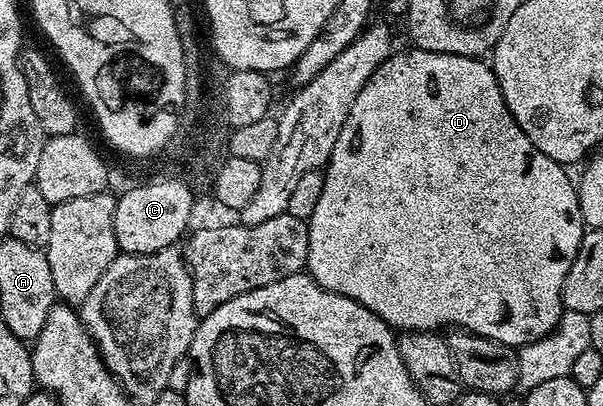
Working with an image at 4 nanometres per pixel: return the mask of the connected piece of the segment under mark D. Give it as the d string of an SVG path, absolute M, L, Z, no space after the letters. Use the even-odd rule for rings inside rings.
M418 48L410 49L405 51L404 54L395 52L392 53L391 57L386 58L381 64L381 68L377 68L377 72L365 84L365 88L361 88L357 100L353 100L353 108L349 112L349 116L337 136L337 144L333 144L333 152L329 156L327 165L323 170L325 188L321 190L321 200L317 200L317 208L313 208L313 216L307 222L307 227L309 228L309 256L307 257L305 267L306 273L310 274L311 279L321 288L357 300L365 308L369 308L369 312L373 312L381 320L385 320L388 326L399 332L406 332L408 330L439 332L444 329L442 326L447 326L446 328L458 328L471 334L479 334L481 337L500 342L512 348L520 348L530 344L530 342L539 341L555 330L559 318L563 315L565 309L563 305L565 276L569 276L569 268L577 256L577 248L581 244L585 233L581 208L579 207L579 191L576 183L573 181L573 178L570 178L563 171L566 170L564 163L554 162L552 158L545 156L545 152L541 152L541 148L537 148L533 144L533 140L529 140L529 136L525 136L525 132L521 132L517 120L513 120L513 116L505 104L505 96L497 84L495 71L488 63L486 66L486 61L478 58L442 54L441 52L429 52L428 50L420 50Z

